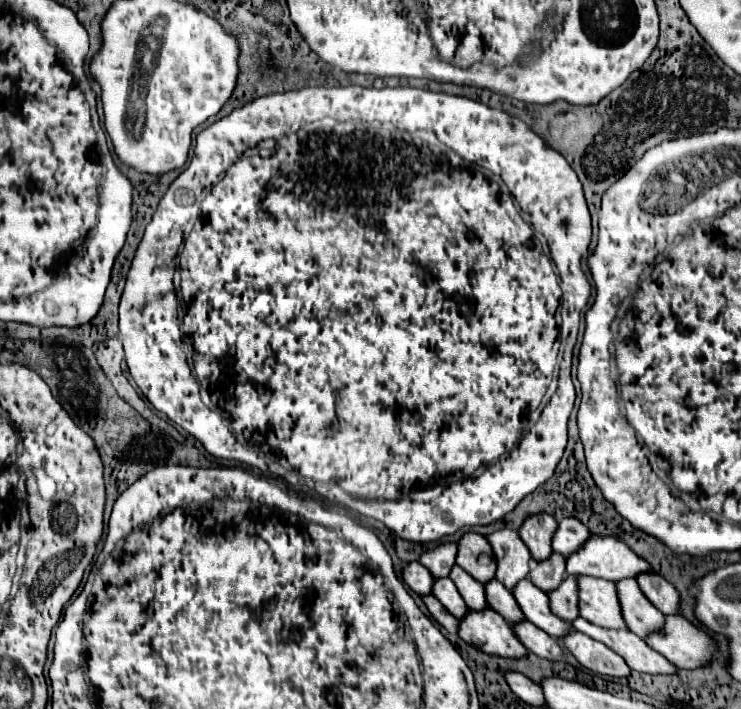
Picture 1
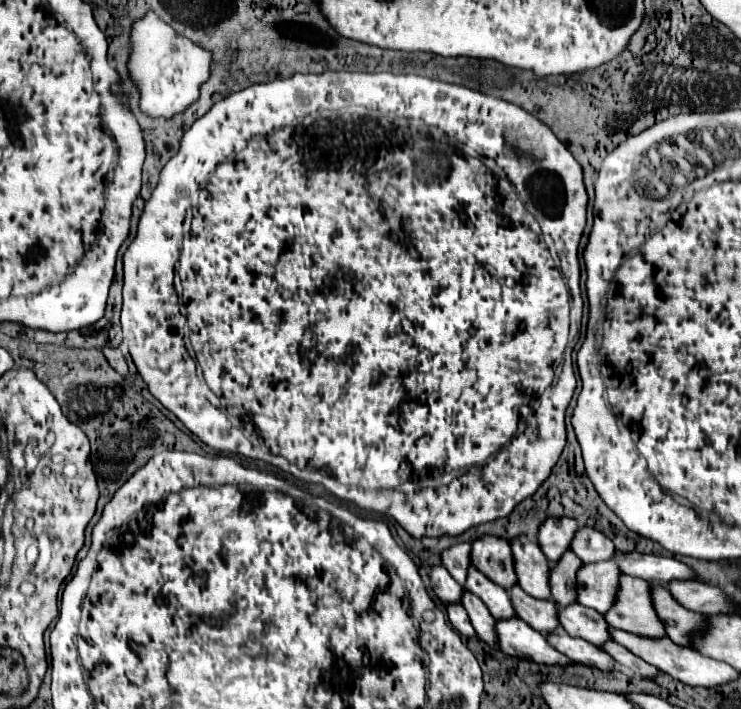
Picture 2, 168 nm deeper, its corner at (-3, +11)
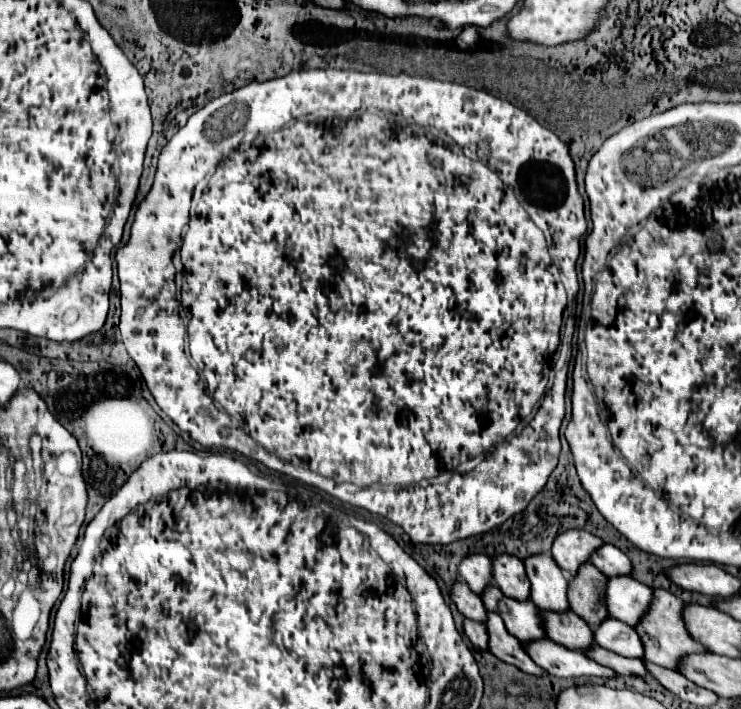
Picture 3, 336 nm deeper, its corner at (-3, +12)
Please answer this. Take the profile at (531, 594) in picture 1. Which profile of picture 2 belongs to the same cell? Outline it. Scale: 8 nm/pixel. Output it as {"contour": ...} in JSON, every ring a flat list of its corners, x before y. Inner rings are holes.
{"contour":[[578,603,566,605,566,609,560,607,558,609,558,621,568,635,586,639,594,645,600,645,600,643,610,639,608,623,604,621,604,617,600,613,596,613,594,609,582,607]]}

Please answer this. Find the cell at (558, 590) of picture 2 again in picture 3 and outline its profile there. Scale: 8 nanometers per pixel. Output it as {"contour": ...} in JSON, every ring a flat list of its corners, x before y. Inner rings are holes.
{"contour":[[582,564,578,574,570,580,568,588,570,608,592,628,596,628,600,620,610,618,604,602,606,584,608,576,604,576,598,568,594,568,594,564]]}

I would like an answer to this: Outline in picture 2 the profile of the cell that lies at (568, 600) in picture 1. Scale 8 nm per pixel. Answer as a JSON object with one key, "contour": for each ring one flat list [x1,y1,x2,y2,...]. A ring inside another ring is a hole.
{"contour":[[614,561,584,565,578,573,578,603,598,613,606,613,614,601,620,569]]}

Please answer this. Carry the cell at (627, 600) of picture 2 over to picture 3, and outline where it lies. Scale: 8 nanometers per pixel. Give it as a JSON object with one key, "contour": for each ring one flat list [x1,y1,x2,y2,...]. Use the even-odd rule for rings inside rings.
{"contour":[[654,590,654,602,650,606,650,612,646,614,646,620,642,620,638,626,636,626,636,632,640,634,642,642,644,642,644,648,646,648,646,656,644,660,650,660,652,664,658,664,662,668,674,668,678,670,678,664,684,656,690,656,690,654,706,654,708,650,690,636,688,628,686,628,686,622,684,622,684,602,674,596,672,592,668,590]]}

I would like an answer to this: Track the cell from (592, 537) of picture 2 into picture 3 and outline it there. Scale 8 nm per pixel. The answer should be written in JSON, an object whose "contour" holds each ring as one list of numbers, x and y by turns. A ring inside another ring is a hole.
{"contour":[[604,544,602,548,598,548,598,552,594,552,592,556,592,564,610,578,612,576,632,576,630,558,612,544]]}

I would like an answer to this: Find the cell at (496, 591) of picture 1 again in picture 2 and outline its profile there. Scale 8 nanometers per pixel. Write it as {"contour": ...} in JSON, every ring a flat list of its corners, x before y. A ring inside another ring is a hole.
{"contour":[[514,585,514,589,510,589,508,593,516,615,522,621,526,621,532,629,540,633,550,633,558,627,554,601,540,601,540,599,528,597,526,593,522,593,522,589,518,589,518,585]]}

